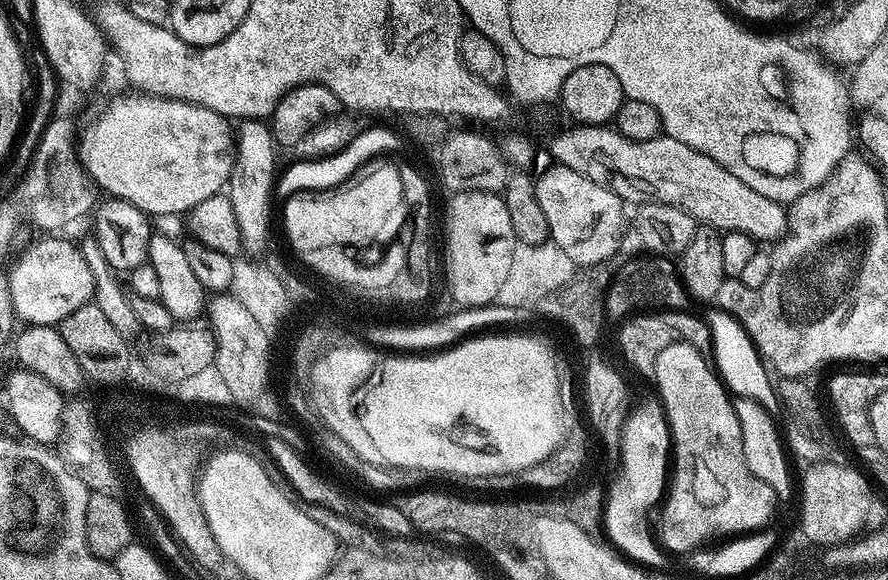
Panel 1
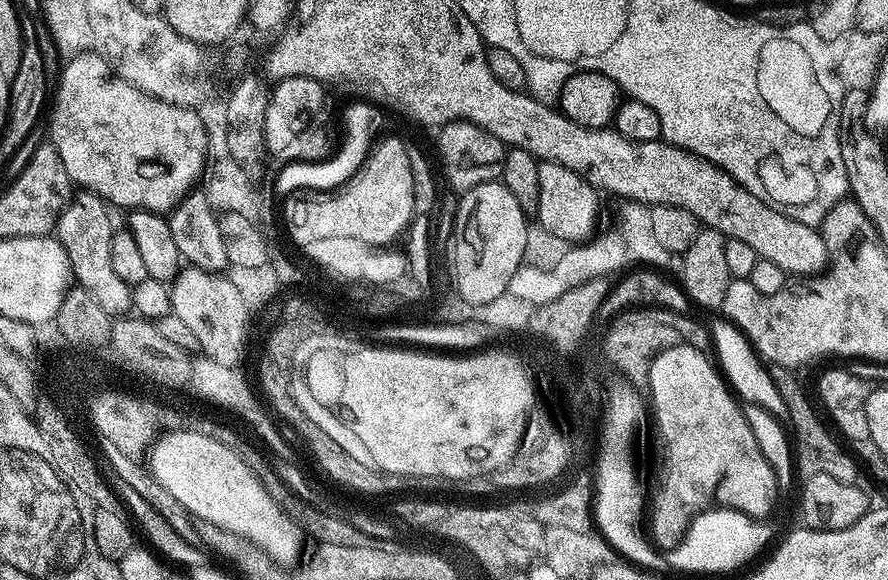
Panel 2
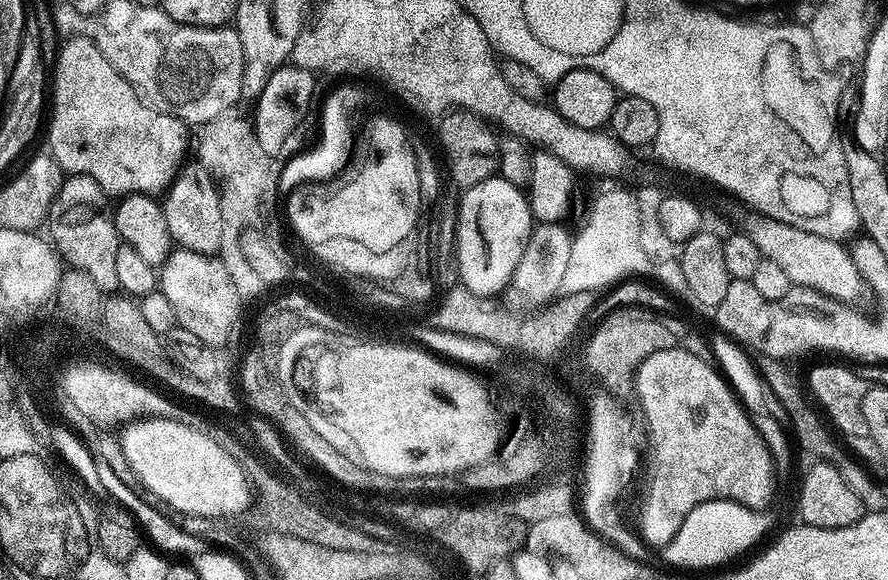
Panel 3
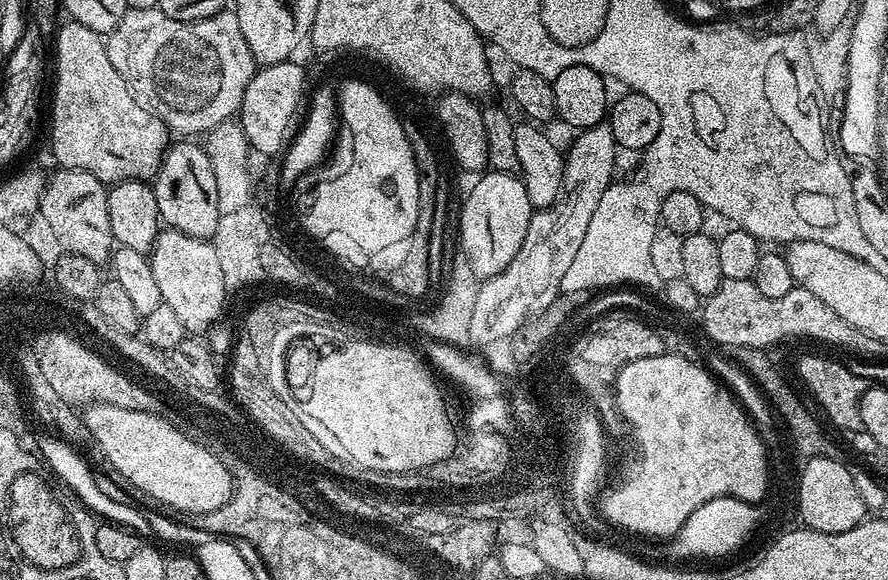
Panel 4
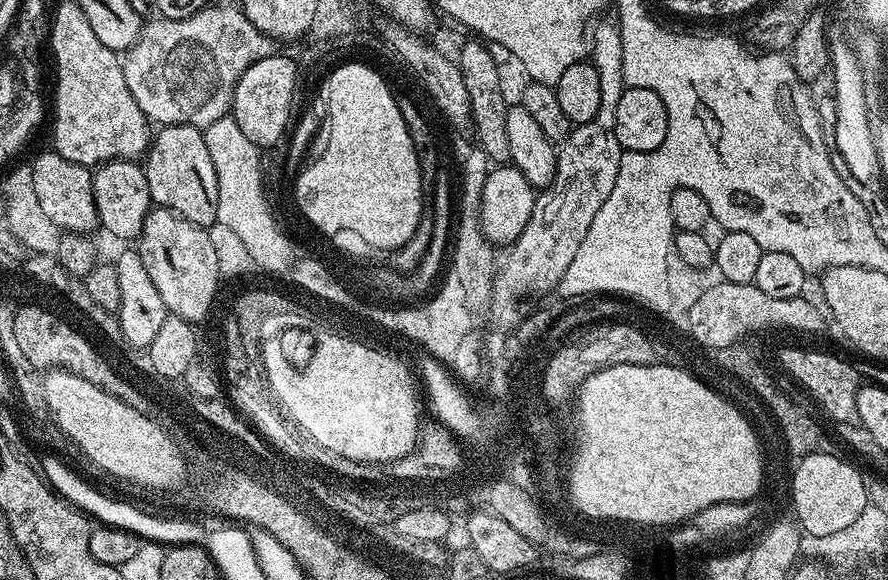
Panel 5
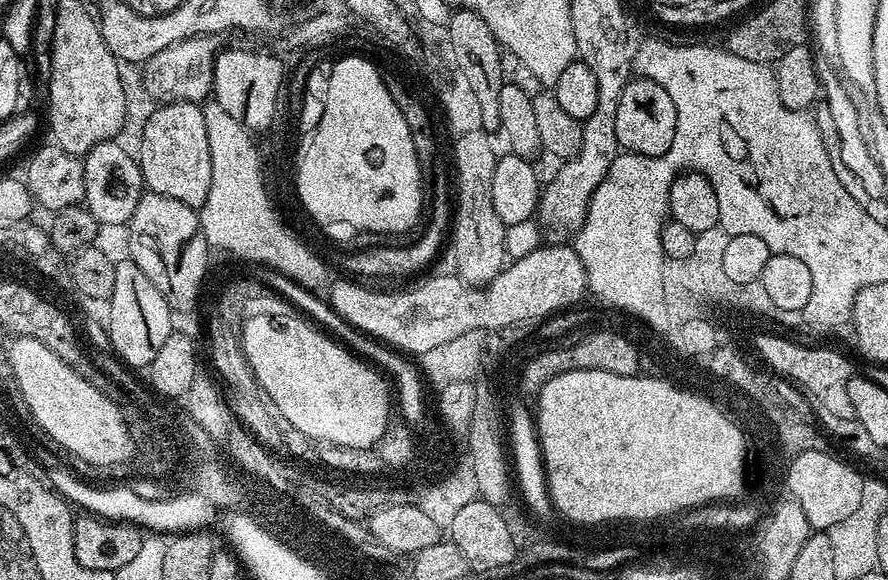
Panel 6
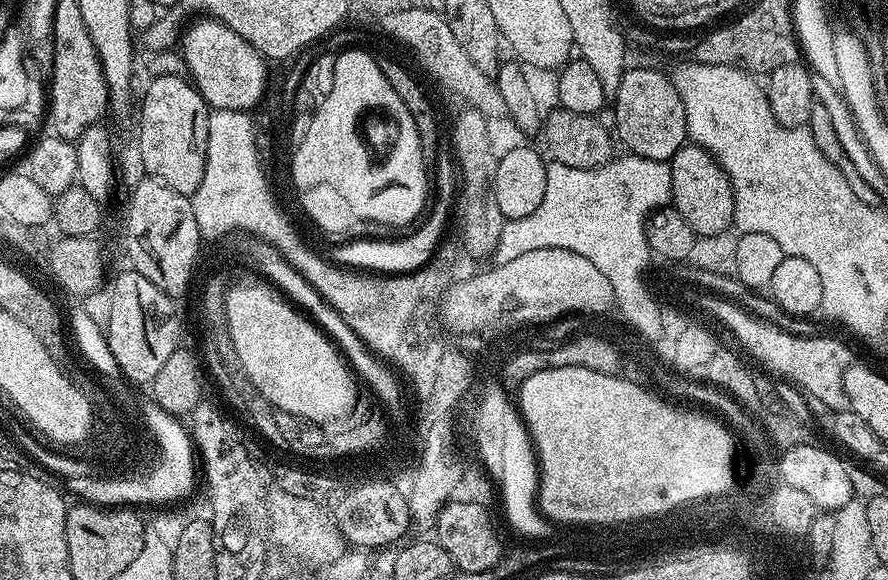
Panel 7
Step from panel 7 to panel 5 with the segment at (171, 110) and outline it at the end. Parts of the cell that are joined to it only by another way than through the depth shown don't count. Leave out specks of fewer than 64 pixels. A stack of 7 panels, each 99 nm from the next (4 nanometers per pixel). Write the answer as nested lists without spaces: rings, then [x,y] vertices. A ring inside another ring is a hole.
[[[163,125],[160,133],[151,137],[142,160],[150,198],[158,208],[169,208],[174,214],[194,222],[194,226],[211,229],[218,214],[218,174],[210,162],[203,131],[192,125]]]

